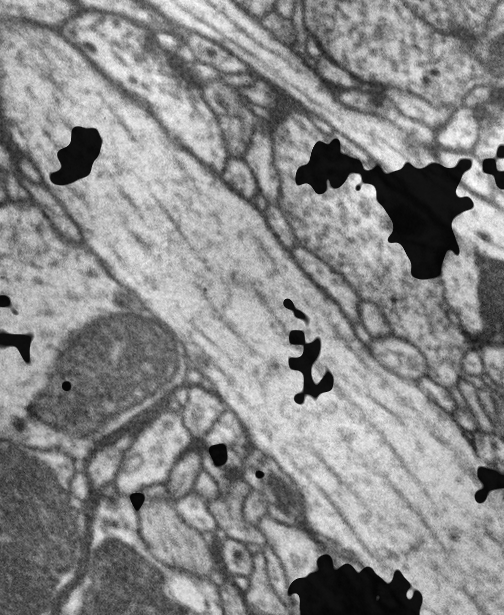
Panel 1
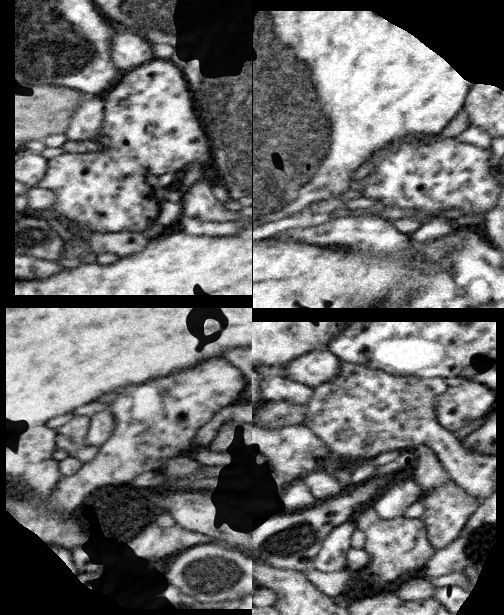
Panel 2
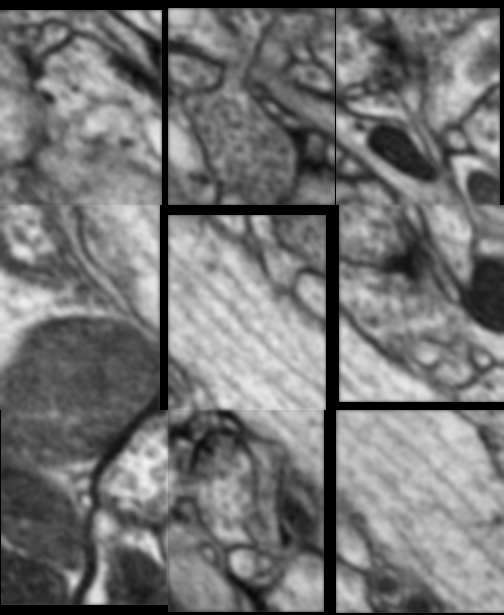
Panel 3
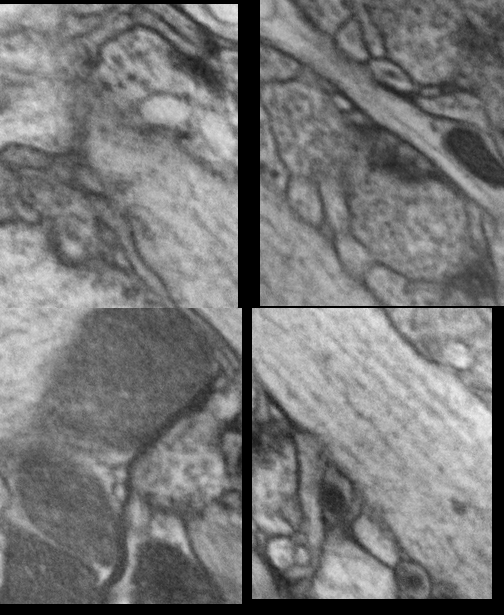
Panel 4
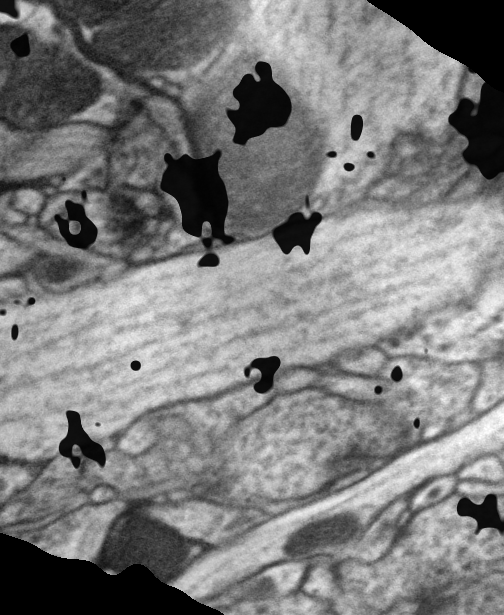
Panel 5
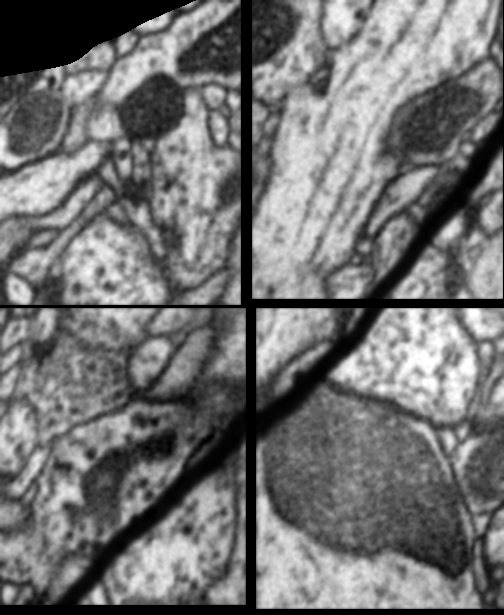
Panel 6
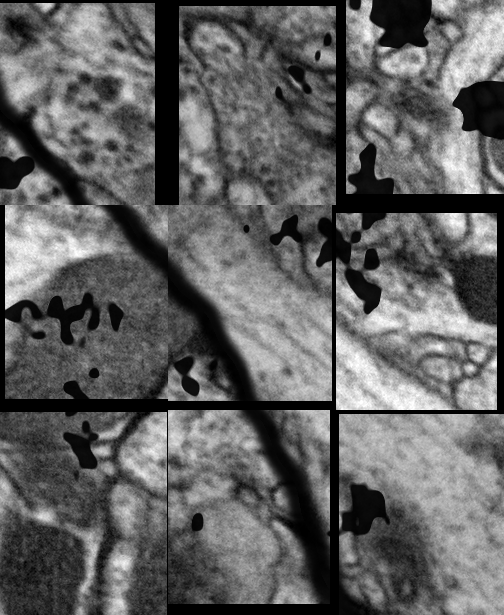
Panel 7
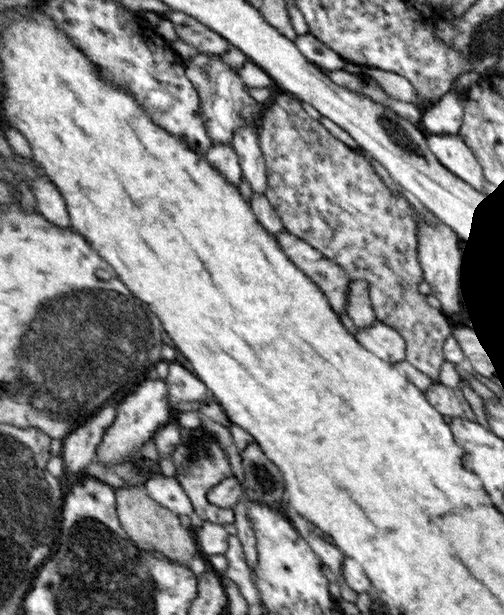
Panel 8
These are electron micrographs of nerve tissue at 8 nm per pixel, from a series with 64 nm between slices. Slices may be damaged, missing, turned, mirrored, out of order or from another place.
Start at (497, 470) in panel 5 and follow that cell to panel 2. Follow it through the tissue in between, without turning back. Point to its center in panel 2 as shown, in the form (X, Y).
(429, 474)

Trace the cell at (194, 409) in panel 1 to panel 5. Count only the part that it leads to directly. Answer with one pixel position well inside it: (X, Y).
(178, 237)

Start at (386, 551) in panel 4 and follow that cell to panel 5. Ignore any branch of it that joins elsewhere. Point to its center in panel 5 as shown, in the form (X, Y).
(0, 291)

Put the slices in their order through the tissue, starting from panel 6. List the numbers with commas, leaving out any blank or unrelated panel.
6, 7, 2, 3, 4, 5, 8, 1

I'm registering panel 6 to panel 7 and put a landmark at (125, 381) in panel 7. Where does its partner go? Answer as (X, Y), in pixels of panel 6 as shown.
(383, 433)

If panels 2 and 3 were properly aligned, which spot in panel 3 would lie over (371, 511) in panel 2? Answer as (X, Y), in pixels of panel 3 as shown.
(330, 95)

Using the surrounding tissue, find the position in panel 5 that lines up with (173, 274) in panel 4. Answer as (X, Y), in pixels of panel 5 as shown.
(342, 231)

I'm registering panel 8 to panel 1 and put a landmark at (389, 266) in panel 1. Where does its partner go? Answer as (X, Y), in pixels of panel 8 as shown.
(370, 248)

